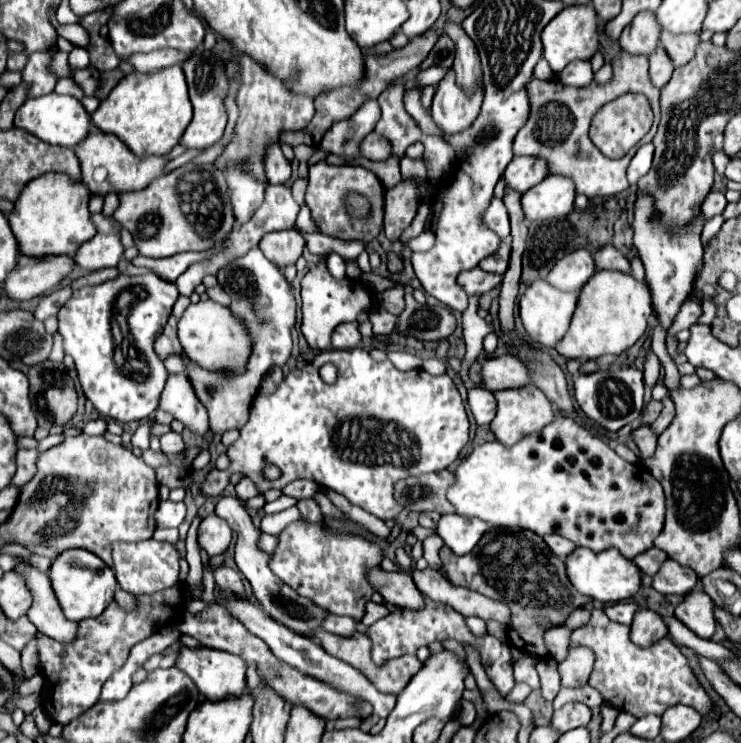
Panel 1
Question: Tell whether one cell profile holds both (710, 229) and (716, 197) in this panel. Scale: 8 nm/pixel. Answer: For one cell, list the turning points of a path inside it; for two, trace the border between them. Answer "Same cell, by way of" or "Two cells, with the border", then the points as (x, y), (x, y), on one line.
Two cells, with the border (704, 224), (706, 224), (712, 217), (722, 216)

